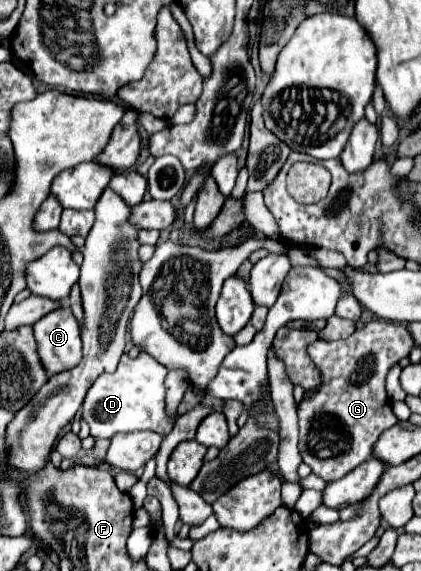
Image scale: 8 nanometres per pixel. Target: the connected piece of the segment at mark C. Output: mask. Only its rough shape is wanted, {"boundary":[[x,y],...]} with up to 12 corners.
{"boundary":[[69,306],[33,324],[49,376],[77,366],[81,338]]}

